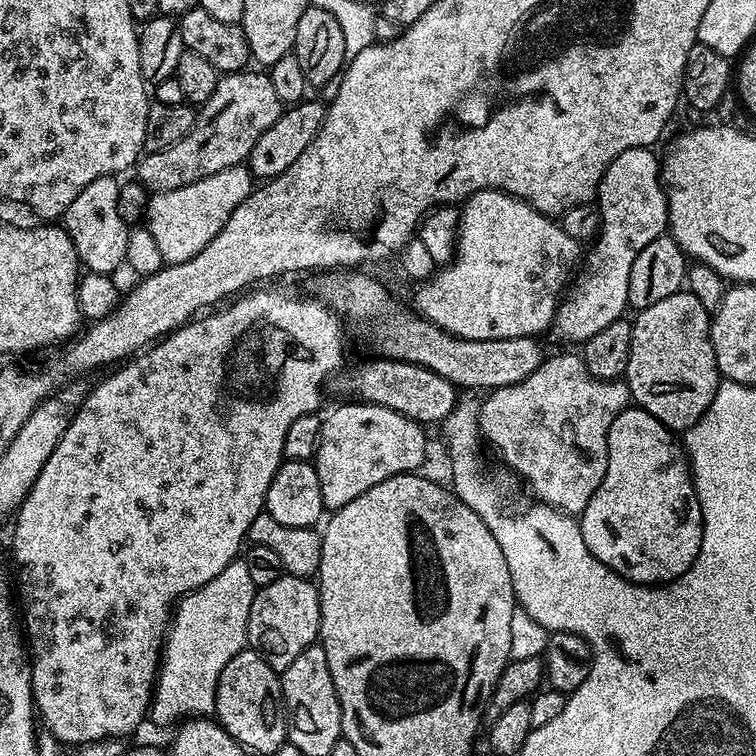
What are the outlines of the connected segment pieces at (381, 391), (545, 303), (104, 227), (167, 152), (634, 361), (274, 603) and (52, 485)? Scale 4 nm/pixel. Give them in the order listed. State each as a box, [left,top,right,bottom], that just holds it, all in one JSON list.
[[334,359,458,426],[415,192,581,340],[62,176,130,273],[134,70,286,194],[623,290,722,430],[248,574,320,672],[12,286,345,746]]

